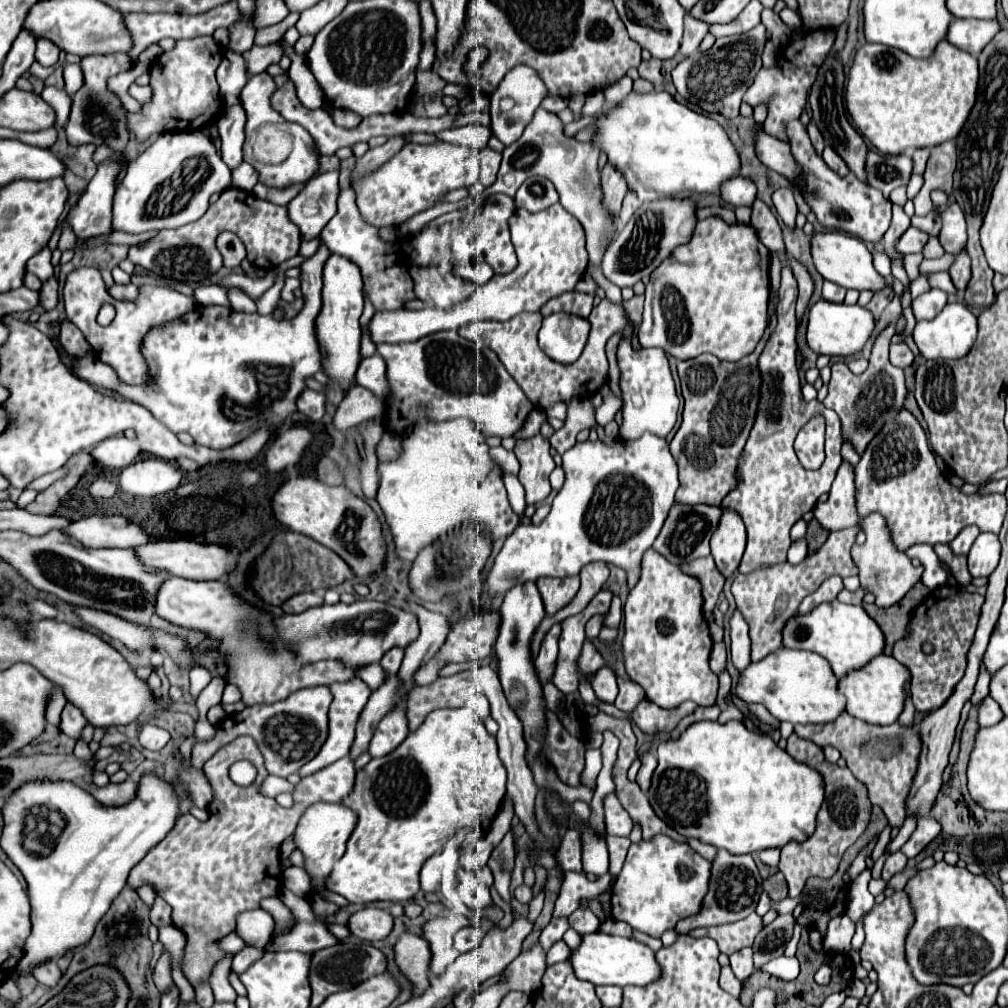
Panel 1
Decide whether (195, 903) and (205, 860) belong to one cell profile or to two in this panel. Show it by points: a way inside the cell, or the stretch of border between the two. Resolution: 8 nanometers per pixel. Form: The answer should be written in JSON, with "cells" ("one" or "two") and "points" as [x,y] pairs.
{"cells":"one","points":[[201,882]]}

